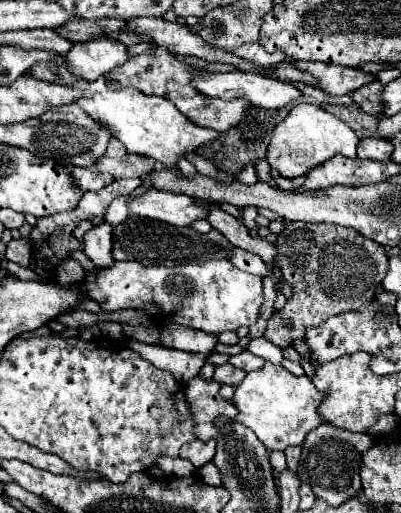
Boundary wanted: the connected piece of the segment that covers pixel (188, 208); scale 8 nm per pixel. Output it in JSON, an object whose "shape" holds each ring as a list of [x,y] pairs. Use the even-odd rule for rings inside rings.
{"shape":[[[149,189],[141,197],[129,197],[127,207],[129,213],[135,213],[139,217],[165,221],[169,225],[179,225],[179,227],[191,225],[193,221],[205,219],[207,215],[207,211],[201,209],[193,201],[193,197],[157,189]]]}

